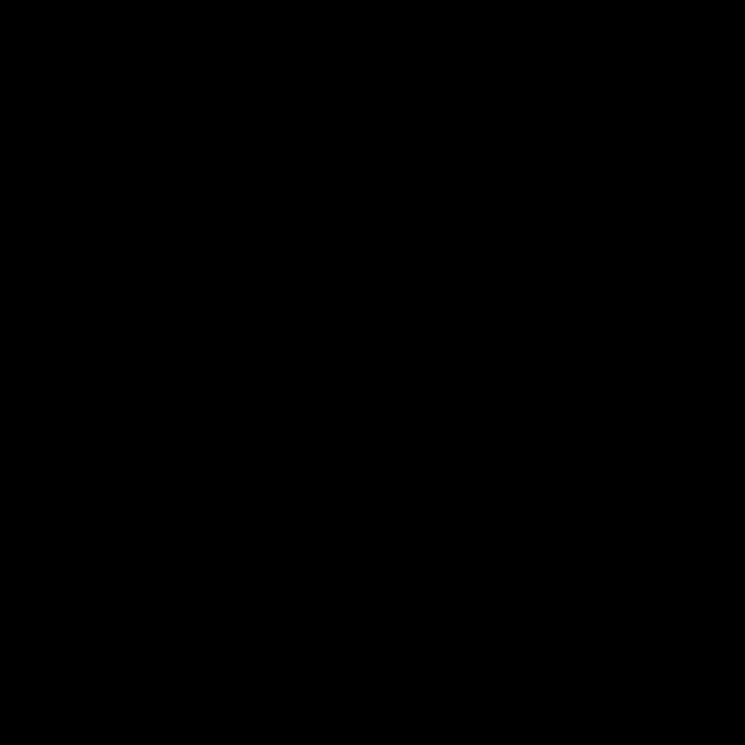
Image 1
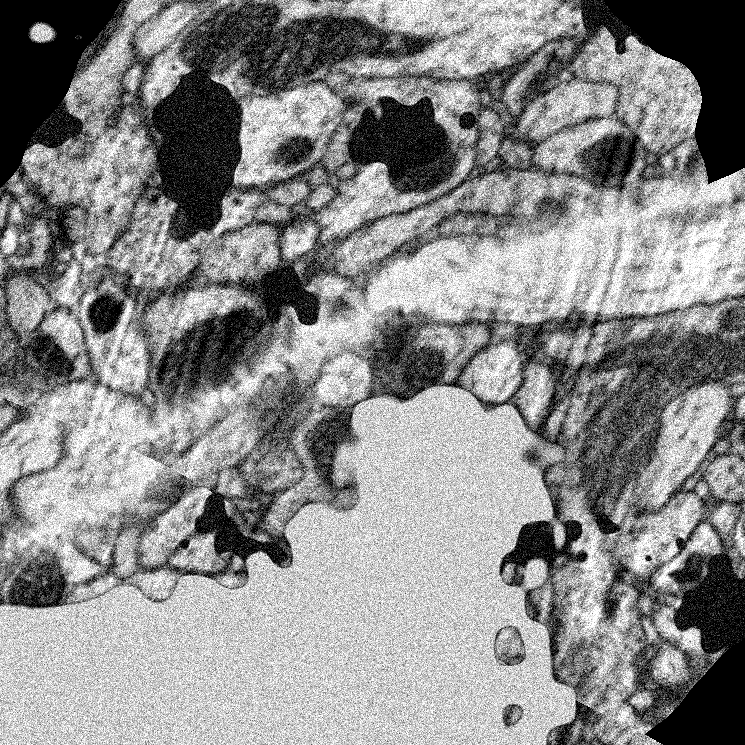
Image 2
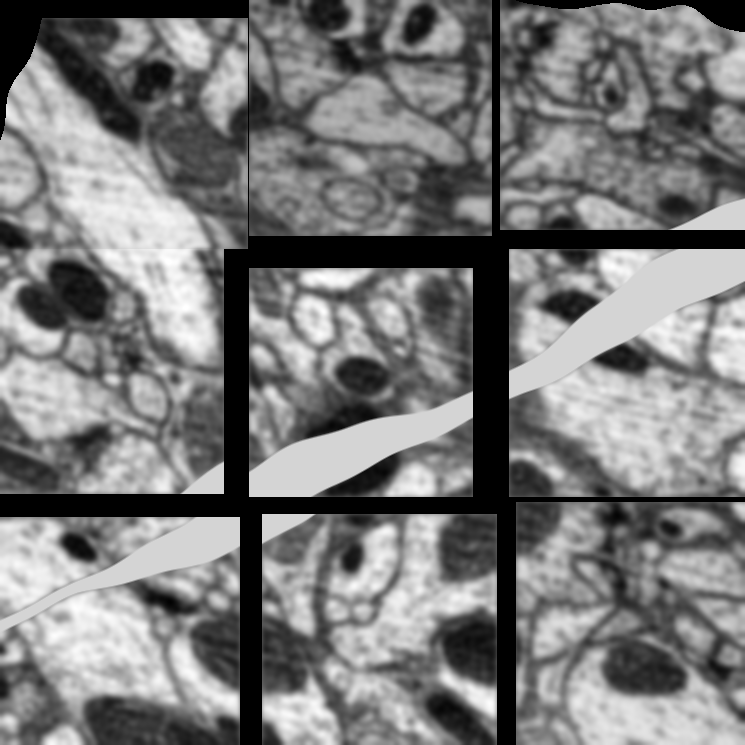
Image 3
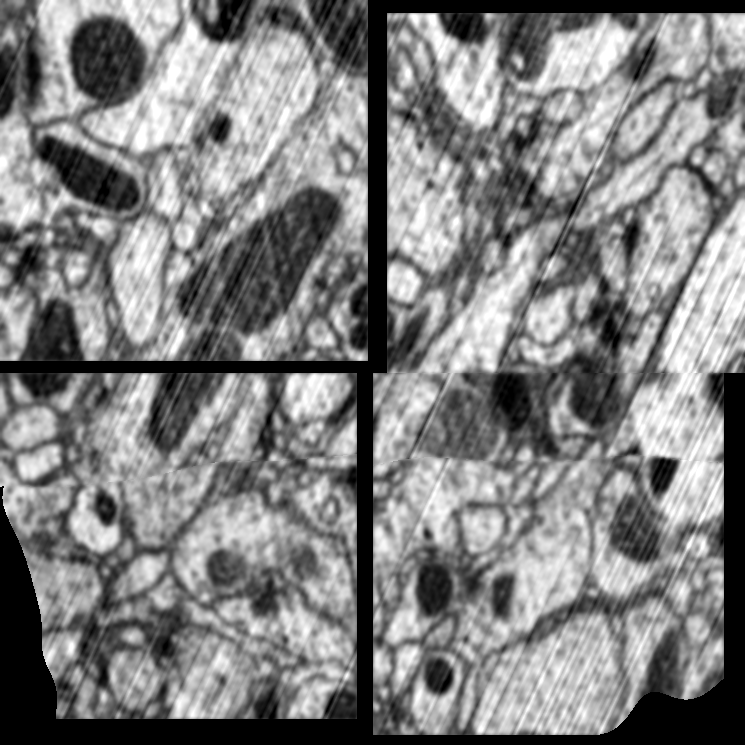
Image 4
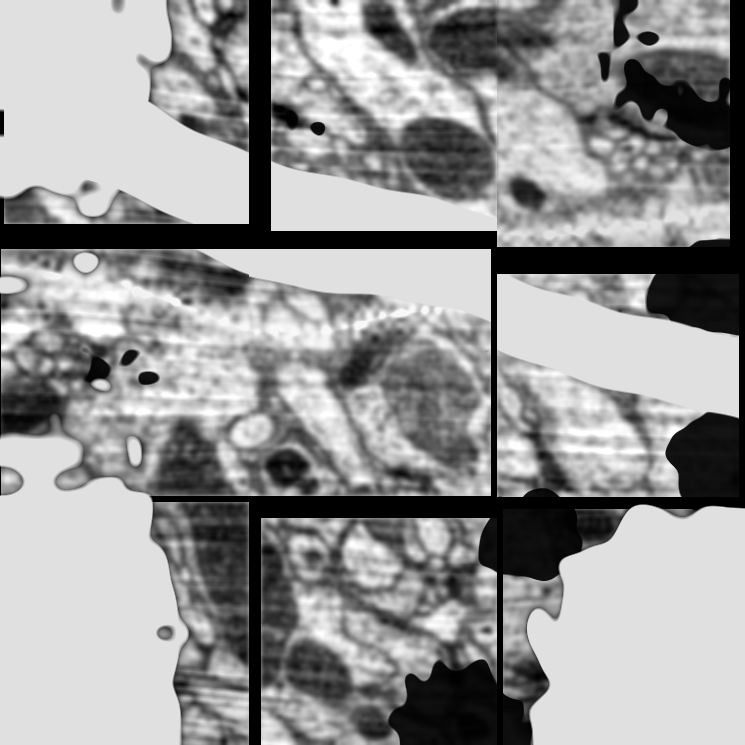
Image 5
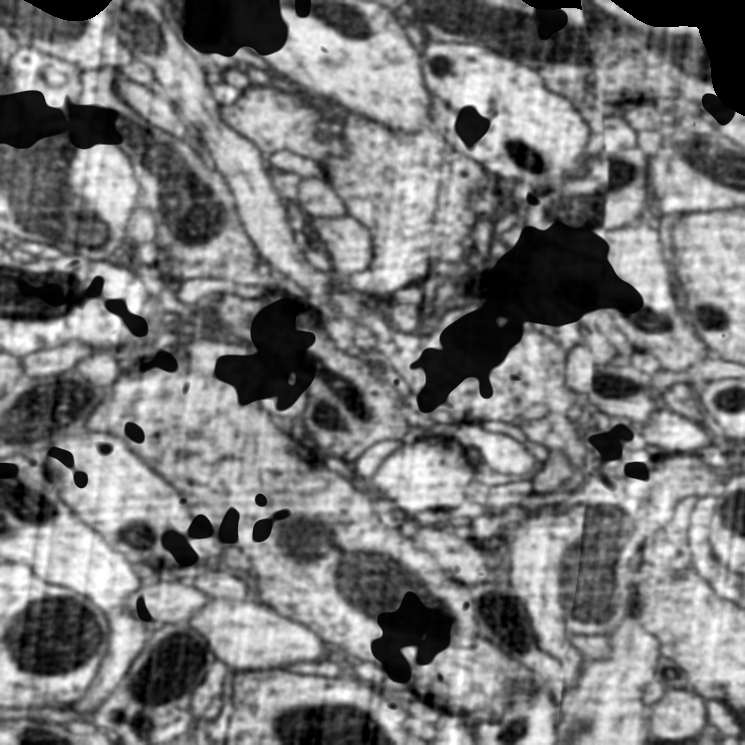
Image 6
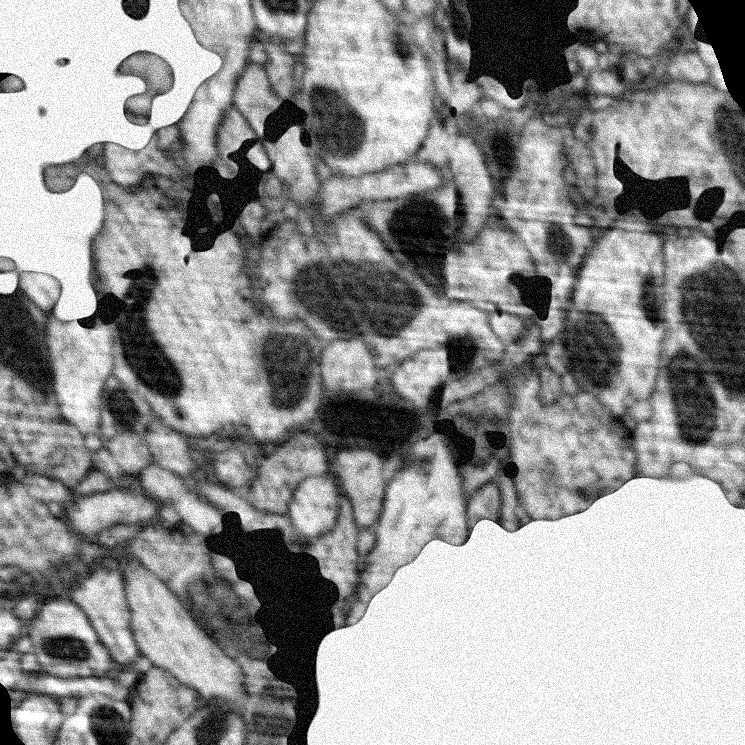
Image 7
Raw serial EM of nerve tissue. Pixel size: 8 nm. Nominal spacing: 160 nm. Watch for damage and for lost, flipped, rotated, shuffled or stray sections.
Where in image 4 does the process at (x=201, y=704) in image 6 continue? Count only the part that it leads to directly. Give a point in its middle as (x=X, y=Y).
(x=104, y=230)

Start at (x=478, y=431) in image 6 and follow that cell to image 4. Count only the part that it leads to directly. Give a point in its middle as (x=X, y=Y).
(x=350, y=444)

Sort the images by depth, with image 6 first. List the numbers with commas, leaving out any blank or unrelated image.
6, 4, 5, 3, 7, 2

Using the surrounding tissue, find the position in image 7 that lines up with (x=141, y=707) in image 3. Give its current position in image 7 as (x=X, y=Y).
(x=703, y=359)

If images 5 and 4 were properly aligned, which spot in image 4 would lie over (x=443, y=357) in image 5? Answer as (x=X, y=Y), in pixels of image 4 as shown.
(x=494, y=441)

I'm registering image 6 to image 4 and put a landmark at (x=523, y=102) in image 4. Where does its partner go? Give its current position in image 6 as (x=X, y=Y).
(x=144, y=251)

